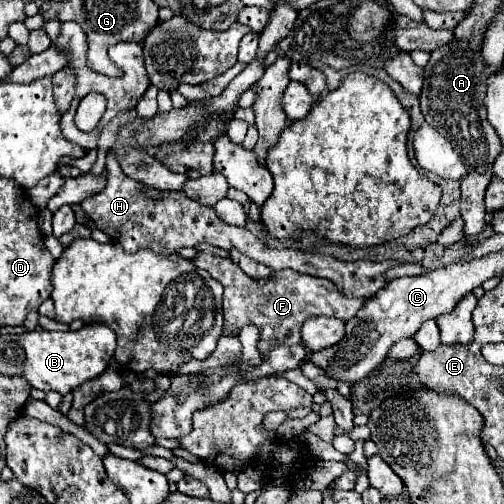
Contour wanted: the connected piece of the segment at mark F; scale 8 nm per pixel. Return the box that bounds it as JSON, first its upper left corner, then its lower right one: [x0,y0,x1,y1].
[191,253,365,357]

